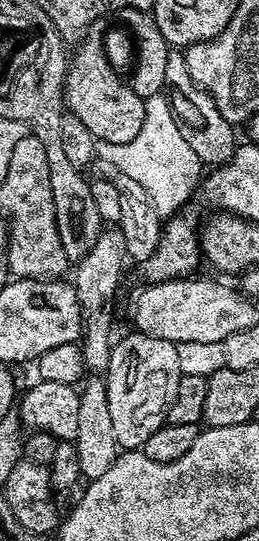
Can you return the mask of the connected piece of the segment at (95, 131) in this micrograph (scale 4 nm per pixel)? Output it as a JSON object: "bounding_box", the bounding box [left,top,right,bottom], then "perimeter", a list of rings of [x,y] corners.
{"bounding_box":[64,20,146,147],"perimeter":[[[106,20],[94,21],[74,46],[74,49],[76,48],[75,54],[74,51],[70,54],[67,76],[64,79],[65,109],[70,116],[81,119],[81,123],[85,123],[85,127],[89,127],[89,131],[95,136],[96,142],[103,144],[104,141],[107,145],[131,147],[137,139],[137,135],[140,134],[141,125],[145,120],[146,103],[144,98],[137,95],[137,91],[133,91],[130,80],[110,65],[105,49],[108,28],[109,25]]]}

